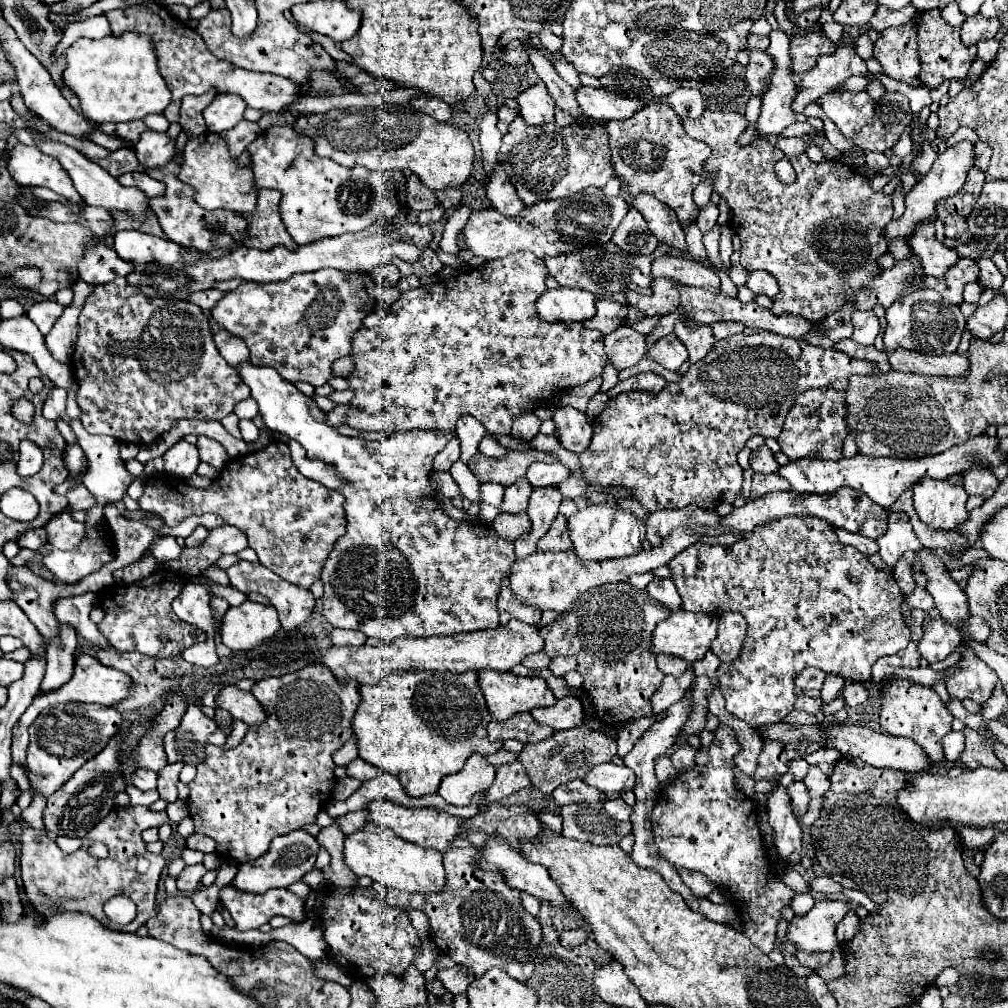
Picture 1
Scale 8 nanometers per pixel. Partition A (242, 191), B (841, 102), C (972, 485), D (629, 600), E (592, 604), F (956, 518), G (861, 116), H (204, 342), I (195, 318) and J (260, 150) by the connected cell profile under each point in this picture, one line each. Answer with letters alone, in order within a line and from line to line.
A
B G
C
D E
F
H I
J

